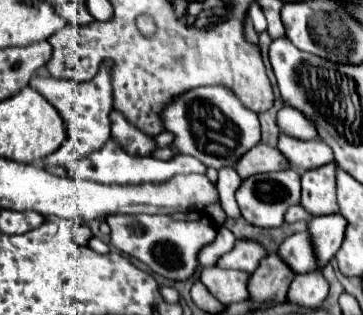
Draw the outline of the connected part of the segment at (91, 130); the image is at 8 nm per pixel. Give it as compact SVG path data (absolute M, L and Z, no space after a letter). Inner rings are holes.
M106 60L101 65L99 74L89 82L75 82L75 80L55 80L55 78L39 78L33 76L29 86L41 92L63 116L67 124L67 140L65 144L49 154L43 164L45 166L65 166L69 160L79 160L83 156L89 156L91 152L97 152L103 148L109 134L109 112L113 108L113 94L111 86L111 66L113 62Z

